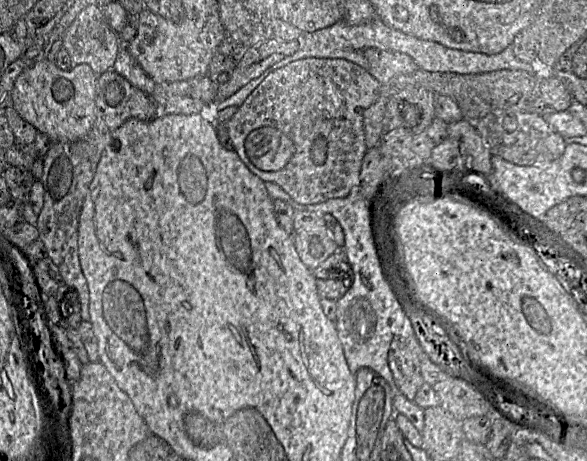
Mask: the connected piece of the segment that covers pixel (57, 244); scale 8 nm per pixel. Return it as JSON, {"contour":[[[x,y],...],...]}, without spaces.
{"contour":[[[114,69],[98,75],[95,106],[95,122],[87,135],[72,142],[51,141],[43,158],[40,180],[44,188],[44,204],[36,223],[38,239],[43,242],[47,256],[57,266],[63,283],[77,292],[82,320],[89,320],[89,290],[79,262],[78,225],[89,185],[103,150],[111,143],[112,133],[129,119],[152,120],[160,111],[149,95],[133,86]]]}

